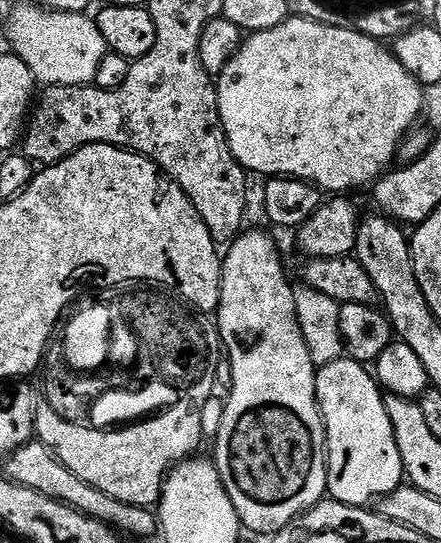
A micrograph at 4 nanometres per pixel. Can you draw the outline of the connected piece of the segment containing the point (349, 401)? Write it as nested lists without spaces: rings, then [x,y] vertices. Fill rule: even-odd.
[[[338,358],[316,369],[315,395],[327,429],[327,494],[334,501],[366,507],[404,485],[397,436],[374,373],[364,363]]]

